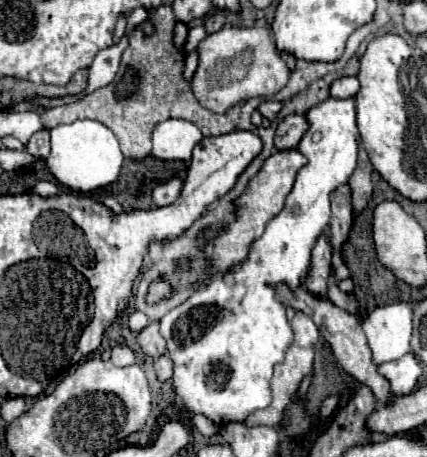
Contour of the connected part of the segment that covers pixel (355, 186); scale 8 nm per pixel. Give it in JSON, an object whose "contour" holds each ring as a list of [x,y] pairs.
{"contour":[[[362,146],[358,154],[358,166],[350,178],[350,192],[352,192],[352,212],[354,216],[358,216],[372,196],[372,164]]]}

